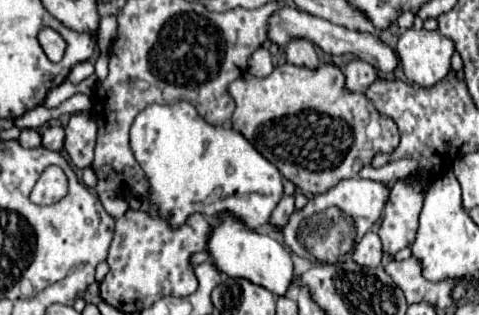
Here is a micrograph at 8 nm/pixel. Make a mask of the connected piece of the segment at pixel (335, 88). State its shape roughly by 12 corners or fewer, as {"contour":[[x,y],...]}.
{"contour":[[337,65],[229,83],[231,127],[305,195],[399,145]]}

